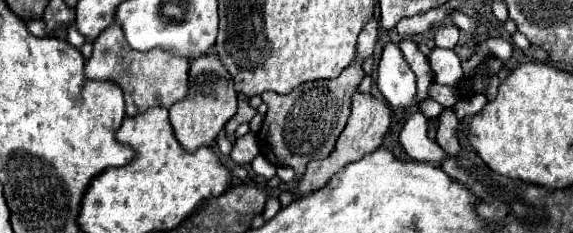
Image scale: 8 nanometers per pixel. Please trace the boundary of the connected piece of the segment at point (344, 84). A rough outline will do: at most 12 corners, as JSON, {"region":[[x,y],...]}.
{"region":[[379,22],[357,39],[336,79],[268,91],[256,133],[272,165],[300,179],[326,159],[350,115]]}

